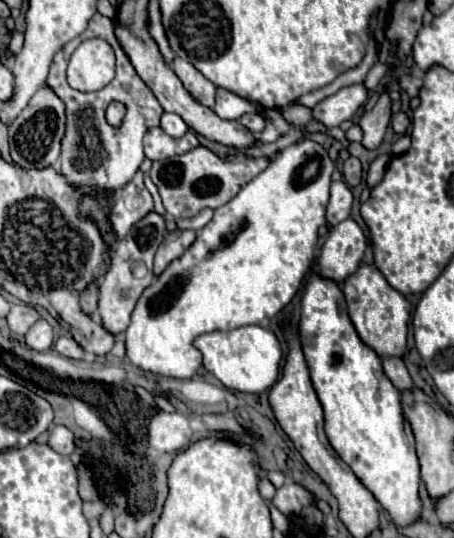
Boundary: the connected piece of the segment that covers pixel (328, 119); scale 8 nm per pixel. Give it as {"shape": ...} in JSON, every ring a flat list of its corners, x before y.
{"shape":[[363,83,349,85,339,89,335,95,321,101,317,107,313,107,313,117,327,127,339,127,343,121,349,121,359,107,363,107,367,101,367,89]]}

